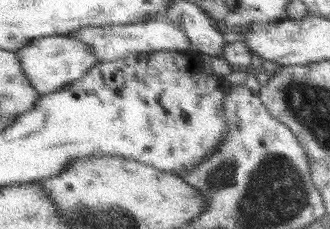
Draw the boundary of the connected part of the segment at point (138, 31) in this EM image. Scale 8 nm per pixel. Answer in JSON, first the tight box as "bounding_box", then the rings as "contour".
{"bounding_box":[66,19,193,61],"contour":[[[149,19],[145,22],[135,22],[129,24],[114,24],[104,27],[85,27],[78,31],[71,31],[66,36],[76,38],[90,48],[90,52],[99,61],[112,61],[125,58],[131,53],[151,52],[151,51],[180,51],[186,52],[193,48],[185,33],[172,22],[159,22],[159,20]]]}

